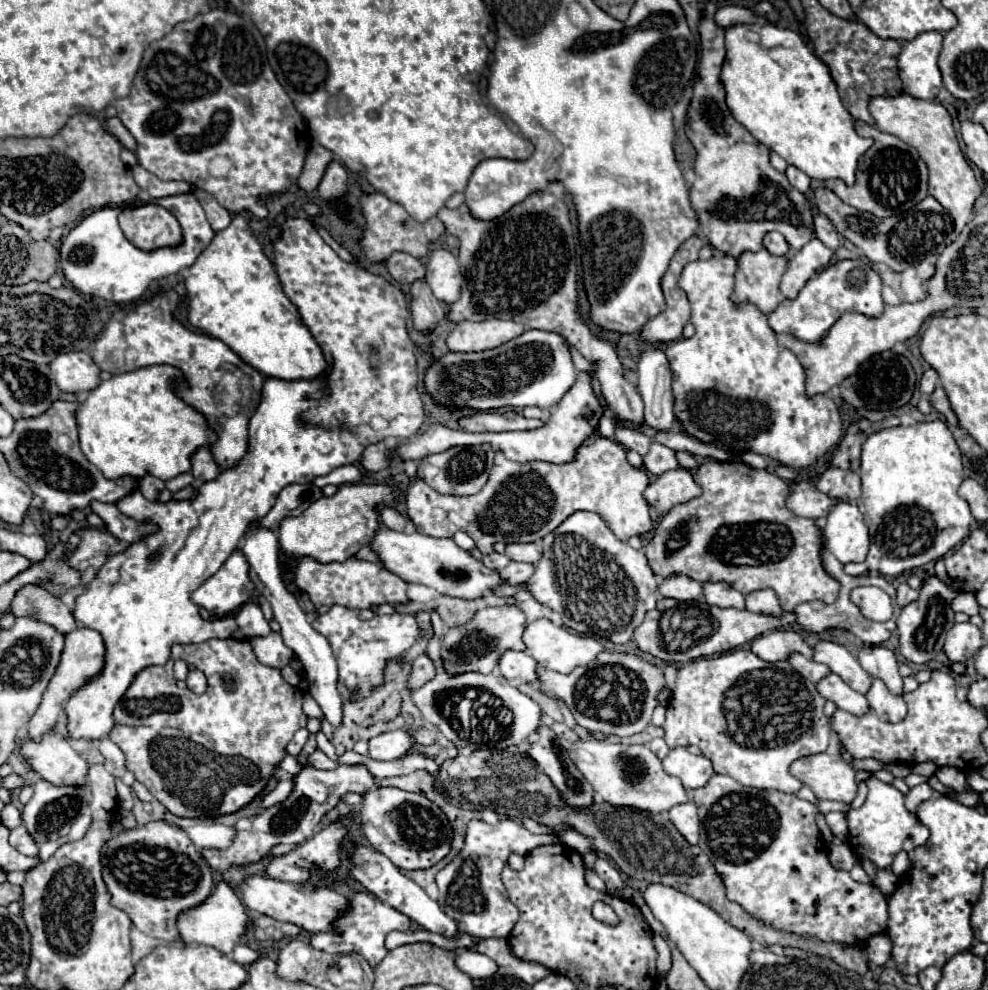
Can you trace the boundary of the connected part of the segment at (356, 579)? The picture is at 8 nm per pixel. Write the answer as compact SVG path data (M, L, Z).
M301 557L297 563L295 585L299 591L309 595L317 615L327 613L333 605L361 611L361 609L371 609L375 605L383 605L383 603L389 603L389 605L409 603L409 597L407 597L409 585L401 577L387 571L381 563L369 563L357 557L351 557L345 563L319 563L311 557Z

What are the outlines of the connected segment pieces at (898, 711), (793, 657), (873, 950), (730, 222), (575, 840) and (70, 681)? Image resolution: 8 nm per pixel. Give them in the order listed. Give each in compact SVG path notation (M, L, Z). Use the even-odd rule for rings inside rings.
M873 679L871 683L871 689L865 693L867 701L869 701L869 707L877 713L877 717L881 721L889 721L889 723L895 723L895 721L901 721L905 715L907 715L907 707L905 707L905 701L901 695L893 695L881 679Z
M791 653L787 661L793 665L793 669L795 669L797 673L801 673L805 679L811 679L813 683L817 683L819 679L827 677L827 673L831 673L827 665L817 663L817 661L813 661L813 659L807 659L807 657L803 657L801 653Z
M877 933L877 935L871 935L867 939L867 945L865 945L867 953L869 953L869 959L873 965L877 967L883 967L889 957L891 957L891 939L885 935L885 933Z
M709 3L703 11L703 23L699 25L701 61L685 125L685 133L697 149L695 181L691 187L693 209L699 215L701 229L711 247L731 257L739 257L743 251L759 251L759 245L769 231L779 231L787 243L799 251L815 237L811 205L783 173L771 167L769 149L735 121L725 103L723 85L719 81L719 69L725 57L725 29L715 25L715 11L715 3Z
M565 829L565 833L561 835L561 841L563 841L565 845L569 845L571 849L579 851L581 855L591 851L591 843L587 841L587 837L583 837L581 833L577 833L577 831L573 831L573 829Z
M75 629L69 635L65 635L65 647L63 647L57 671L51 677L47 691L43 693L43 701L39 709L33 713L33 717L27 723L27 737L31 741L41 741L45 733L53 731L59 711L63 709L63 703L67 701L67 697L75 693L79 685L83 685L83 681L89 681L91 677L95 677L95 673L99 673L99 669L103 669L103 653L105 653L103 639L93 629Z

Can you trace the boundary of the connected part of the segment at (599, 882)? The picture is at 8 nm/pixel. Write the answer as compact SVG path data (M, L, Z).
M587 869L587 871L585 871L585 881L587 881L587 885L589 885L589 887L593 887L593 889L597 889L597 891L605 891L605 893L607 893L603 879L601 879L593 869Z

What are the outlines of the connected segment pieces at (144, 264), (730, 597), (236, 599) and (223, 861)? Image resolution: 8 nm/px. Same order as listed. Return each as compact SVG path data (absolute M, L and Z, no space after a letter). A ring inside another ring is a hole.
M193 193L161 197L155 203L159 203L177 217L183 229L183 239L179 245L167 247L165 251L143 251L135 247L131 241L127 241L127 237L123 235L117 223L119 207L101 207L83 217L81 223L75 225L63 239L61 267L65 279L85 295L101 297L115 303L129 303L141 297L153 279L161 279L177 273L183 267L191 267L199 253L203 253L203 249L207 249L215 237L215 231L211 229L203 213L203 207L199 205Z
M707 581L703 583L703 599L715 607L745 607L745 597L725 581Z
M237 549L223 567L191 595L191 599L209 613L223 617L237 611L253 593L255 585L249 577L247 559L243 557L243 551Z
M309 735L303 751L297 755L297 761L303 765L301 771L297 775L293 775L293 791L291 795L283 801L277 803L269 809L265 809L263 813L255 815L251 821L251 829L247 831L237 831L233 837L233 845L227 849L203 849L201 855L207 859L207 863L211 865L211 869L215 871L227 871L233 865L247 865L247 863L255 863L261 857L265 857L271 847L275 845L299 845L301 841L305 841L307 837L311 837L321 821L321 817L331 811L347 793L363 793L367 791L375 779L369 775L367 769L361 767L337 767L333 771L321 771L315 769L307 763L307 757L315 751L315 737Z

